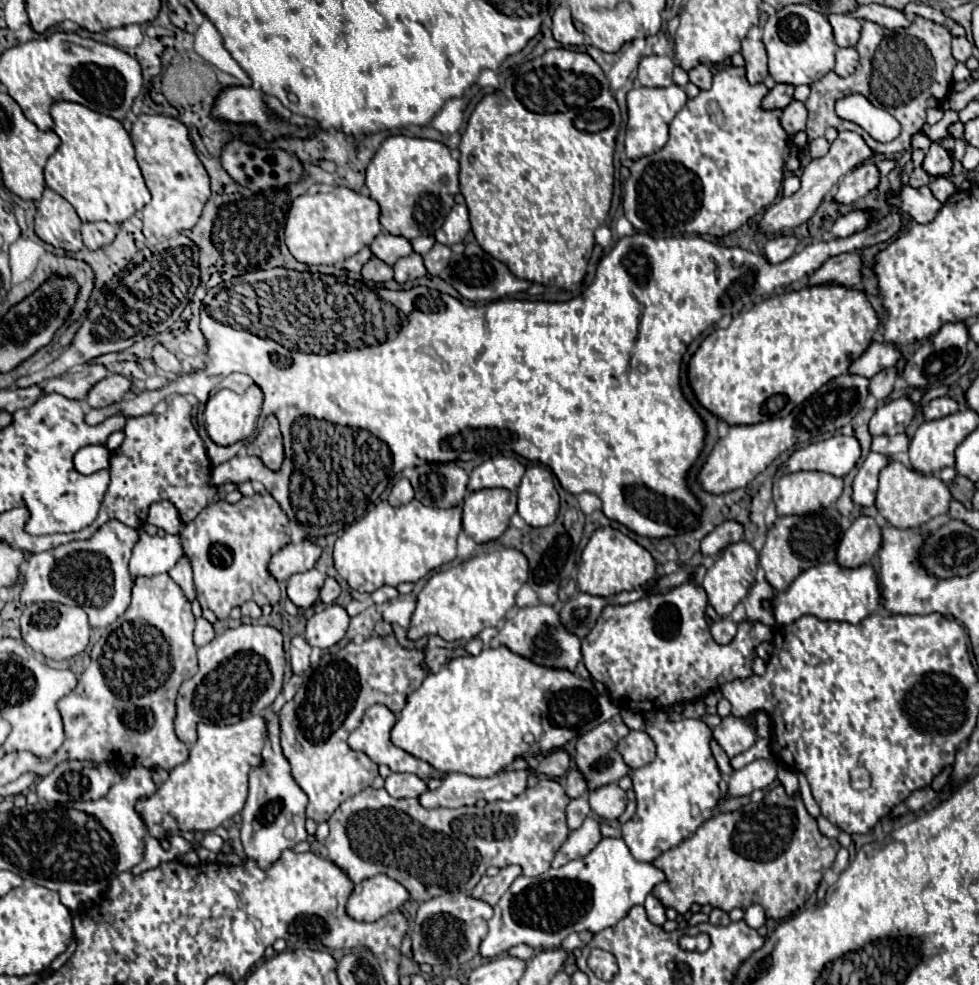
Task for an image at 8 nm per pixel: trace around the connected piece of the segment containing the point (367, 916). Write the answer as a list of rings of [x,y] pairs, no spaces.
[[[378,874],[354,886],[346,902],[346,914],[358,922],[376,922],[408,900],[408,890],[386,874]]]

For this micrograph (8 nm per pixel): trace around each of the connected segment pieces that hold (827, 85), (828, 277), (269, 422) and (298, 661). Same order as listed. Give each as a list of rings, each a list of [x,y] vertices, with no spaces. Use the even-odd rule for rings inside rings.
[[[922,16],[912,18],[910,26],[900,28],[900,30],[888,30],[876,22],[864,20],[862,36],[856,44],[856,50],[860,54],[860,68],[848,78],[840,78],[836,72],[828,72],[820,82],[814,82],[810,86],[812,94],[804,102],[808,108],[808,126],[806,126],[808,140],[824,136],[826,128],[834,126],[836,130],[858,132],[866,140],[872,152],[884,154],[886,158],[906,152],[910,148],[912,134],[918,132],[926,124],[926,108],[940,106],[950,92],[952,70],[956,66],[956,60],[950,48],[950,40],[952,40],[952,34],[946,28]],[[856,92],[864,94],[874,106],[890,112],[902,124],[902,132],[898,138],[886,144],[876,142],[858,124],[846,122],[836,116],[834,112],[836,100],[844,98],[846,94],[856,94]]]
[[[856,252],[838,254],[828,258],[814,274],[808,276],[806,286],[822,286],[822,284],[840,284],[846,288],[854,288],[860,284],[860,256]]]
[[[268,416],[260,428],[260,434],[254,442],[248,444],[248,454],[254,454],[262,458],[262,462],[270,470],[280,470],[284,462],[284,444],[282,444],[282,434],[276,416]]]
[[[294,636],[292,638],[292,646],[290,646],[290,658],[292,658],[292,672],[294,674],[302,674],[310,664],[310,646],[302,636]]]

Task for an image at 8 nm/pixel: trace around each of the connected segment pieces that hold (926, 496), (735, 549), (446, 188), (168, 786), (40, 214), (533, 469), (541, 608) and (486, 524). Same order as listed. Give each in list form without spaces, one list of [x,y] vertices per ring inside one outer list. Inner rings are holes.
[[[890,460],[880,472],[880,488],[876,496],[878,512],[896,528],[918,528],[932,518],[946,514],[952,494],[936,474],[920,474],[898,460]]]
[[[746,540],[728,544],[714,560],[714,564],[706,570],[706,576],[702,580],[702,588],[708,594],[708,604],[716,610],[718,616],[726,616],[734,610],[734,606],[746,598],[748,589],[755,581],[755,574],[758,568],[758,552],[748,544]]]
[[[390,136],[376,150],[368,170],[366,186],[370,196],[380,204],[380,224],[386,232],[404,236],[408,240],[416,236],[434,234],[454,206],[454,194],[458,194],[458,160],[450,156],[448,146],[436,140]]]
[[[252,716],[232,726],[208,726],[200,722],[197,725],[197,735],[196,744],[190,748],[188,760],[176,766],[174,770],[170,770],[168,780],[152,796],[140,798],[136,802],[136,812],[144,820],[150,836],[154,836],[165,850],[170,847],[169,834],[192,832],[192,830],[210,832],[242,810],[246,794],[248,794],[248,772],[252,766],[258,766],[262,760],[260,750],[266,738],[266,720],[262,716]]]
[[[44,188],[42,200],[36,202],[36,234],[44,242],[64,248],[66,252],[82,250],[80,222],[68,200],[60,198],[52,188]]]
[[[530,466],[518,488],[518,514],[534,528],[550,526],[558,516],[558,506],[552,472],[544,466]]]
[[[536,604],[516,610],[516,614],[508,618],[498,630],[498,634],[492,638],[490,646],[508,646],[514,654],[536,662],[538,666],[568,670],[574,674],[582,660],[582,640],[562,624],[558,612],[548,604]]]
[[[506,488],[478,490],[464,500],[462,528],[478,544],[496,540],[516,512],[516,494]]]

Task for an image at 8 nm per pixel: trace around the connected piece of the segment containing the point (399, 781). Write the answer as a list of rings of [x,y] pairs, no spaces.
[[[390,774],[384,788],[394,798],[418,798],[428,790],[428,784],[416,774]]]

